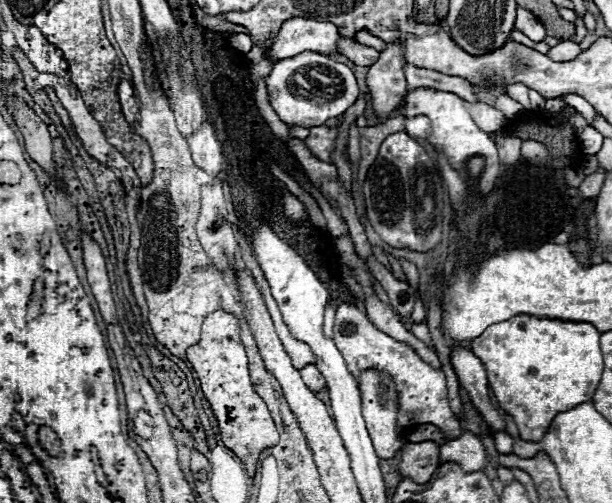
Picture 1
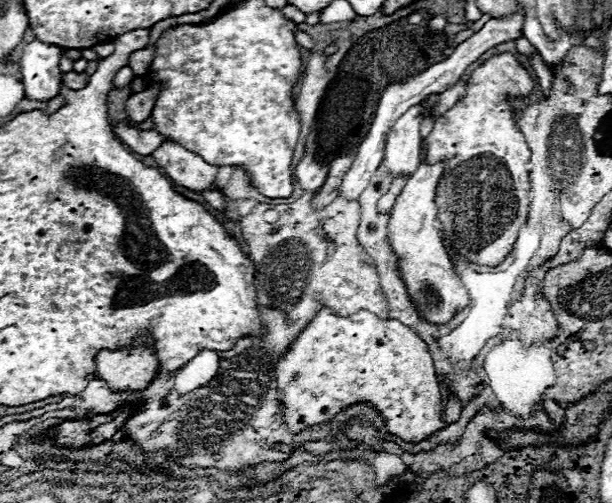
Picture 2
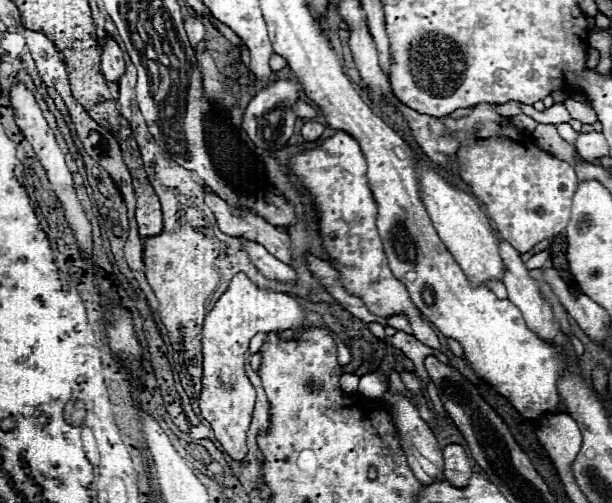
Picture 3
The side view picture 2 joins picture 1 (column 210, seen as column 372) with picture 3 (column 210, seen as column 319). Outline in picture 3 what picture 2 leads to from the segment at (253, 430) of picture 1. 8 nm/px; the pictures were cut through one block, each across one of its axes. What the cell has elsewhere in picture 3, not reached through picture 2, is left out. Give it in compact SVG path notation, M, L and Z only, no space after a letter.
M238 272L228 290L214 304L212 312L204 320L202 330L202 352L204 352L204 376L200 392L202 416L212 424L216 440L234 458L246 456L246 430L250 426L256 390L246 376L248 342L258 332L282 332L298 330L306 326L306 316L300 304L282 292L270 292L258 288L244 272Z

